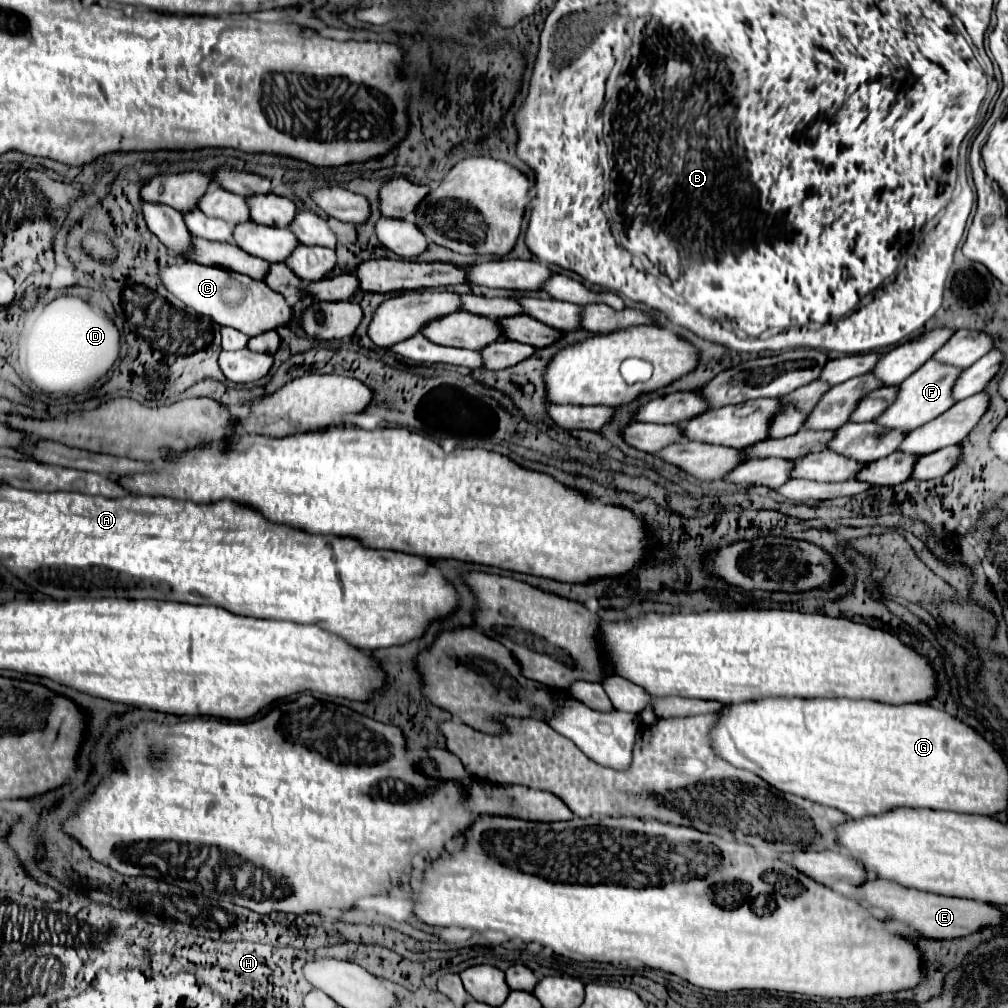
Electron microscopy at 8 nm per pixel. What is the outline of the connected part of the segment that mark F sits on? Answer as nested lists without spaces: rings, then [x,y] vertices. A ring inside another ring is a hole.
[[[930,359],[916,373],[912,373],[904,383],[900,383],[900,391],[898,391],[896,401],[892,403],[892,407],[888,407],[876,419],[876,423],[882,427],[888,427],[888,429],[914,431],[916,427],[936,419],[938,415],[942,415],[944,411],[948,411],[956,403],[952,399],[952,387],[954,387],[954,383],[962,371],[964,371],[962,367],[954,367],[948,363],[940,363],[936,359]]]

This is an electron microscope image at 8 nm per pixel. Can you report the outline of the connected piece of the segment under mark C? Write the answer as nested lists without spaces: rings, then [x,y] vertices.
[[[180,261],[176,265],[164,267],[160,271],[160,277],[162,283],[168,285],[168,291],[176,295],[184,305],[200,315],[214,319],[218,325],[238,329],[248,337],[286,327],[294,315],[286,299],[280,293],[272,291],[264,281],[238,275],[234,271],[224,271],[220,267],[204,267],[194,261]]]

